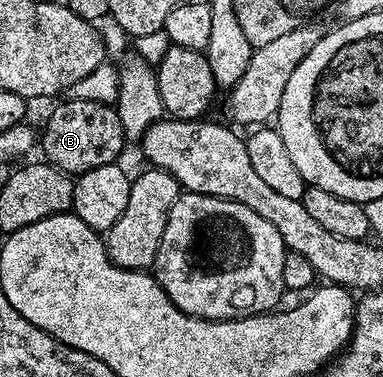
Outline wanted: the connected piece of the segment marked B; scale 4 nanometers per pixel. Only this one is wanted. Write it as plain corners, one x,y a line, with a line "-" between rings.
64,99
49,114
48,121
44,124
44,132
42,128
39,133
38,148
39,151
44,151
43,159
69,174
89,172
98,166
117,163
126,151
126,141
115,107
102,102

